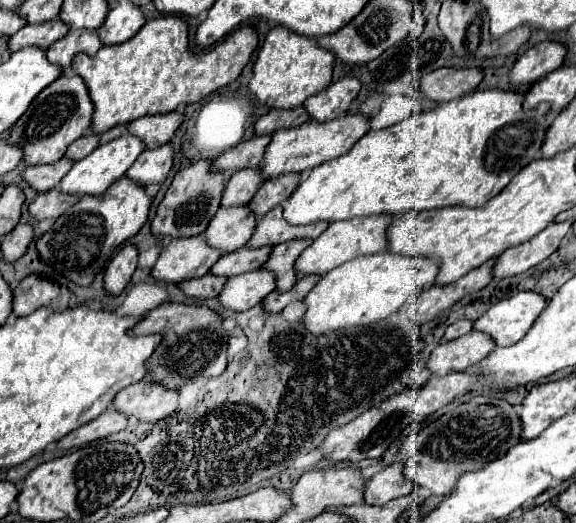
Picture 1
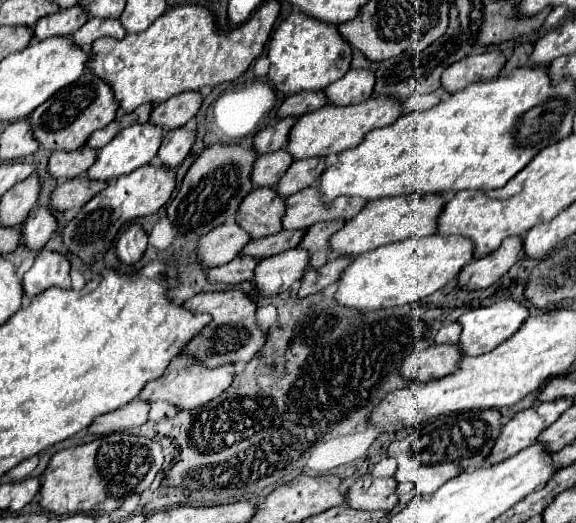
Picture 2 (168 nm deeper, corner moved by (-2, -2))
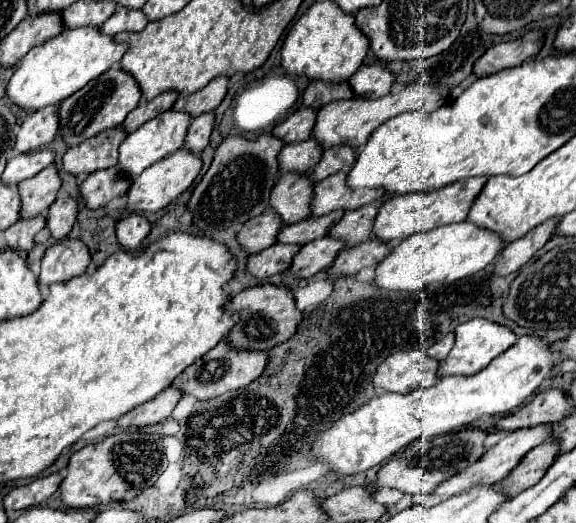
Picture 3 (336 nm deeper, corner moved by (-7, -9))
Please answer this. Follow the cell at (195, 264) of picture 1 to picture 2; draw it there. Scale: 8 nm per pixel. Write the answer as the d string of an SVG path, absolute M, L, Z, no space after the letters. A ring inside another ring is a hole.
M237 223L221 225L199 241L199 253L207 267L217 267L235 259L249 241L251 235L247 235Z

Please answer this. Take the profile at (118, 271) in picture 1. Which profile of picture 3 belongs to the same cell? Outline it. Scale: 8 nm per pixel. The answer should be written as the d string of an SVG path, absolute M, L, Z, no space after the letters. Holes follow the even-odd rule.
M130 214L128 218L122 218L116 222L118 242L130 252L138 252L148 234L150 234L150 224L144 216Z

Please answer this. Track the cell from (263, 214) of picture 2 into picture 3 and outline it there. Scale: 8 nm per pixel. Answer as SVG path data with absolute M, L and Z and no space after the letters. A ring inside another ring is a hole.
M282 174L274 184L268 200L268 208L276 212L282 226L296 224L310 216L308 204L312 198L312 182L308 174Z

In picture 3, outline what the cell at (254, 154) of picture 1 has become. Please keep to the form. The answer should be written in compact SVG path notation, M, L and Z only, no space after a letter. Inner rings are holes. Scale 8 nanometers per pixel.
M296 110L284 122L276 124L272 136L280 138L284 144L296 144L300 140L308 140L312 136L312 128L316 122L316 110Z

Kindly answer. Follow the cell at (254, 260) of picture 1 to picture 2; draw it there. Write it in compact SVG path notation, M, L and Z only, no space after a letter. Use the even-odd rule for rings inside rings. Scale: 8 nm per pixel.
M283 229L275 235L267 235L263 239L253 239L245 245L243 253L249 257L265 259L271 255L277 255L281 251L287 251L291 247L297 247L301 243L301 237L305 237L307 229Z

